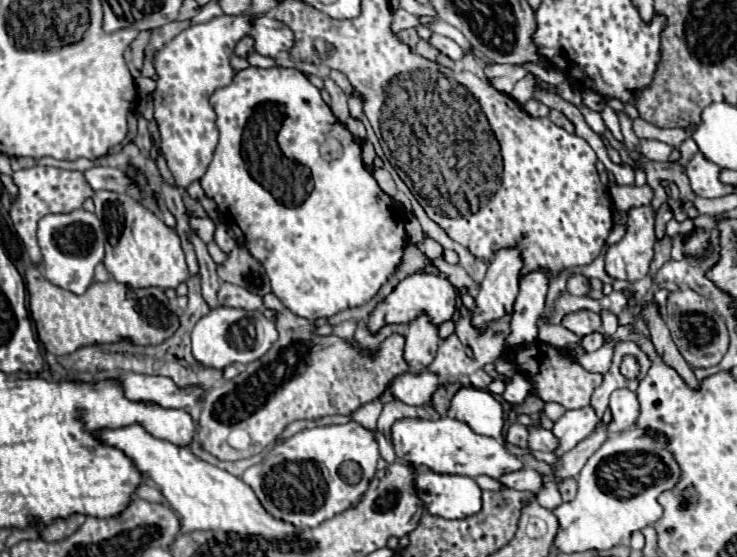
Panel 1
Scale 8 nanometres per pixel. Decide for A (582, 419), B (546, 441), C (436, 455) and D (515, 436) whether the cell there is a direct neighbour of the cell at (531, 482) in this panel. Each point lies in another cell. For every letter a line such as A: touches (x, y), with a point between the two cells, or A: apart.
A: apart
B: apart
C: touches (511, 472)
D: apart

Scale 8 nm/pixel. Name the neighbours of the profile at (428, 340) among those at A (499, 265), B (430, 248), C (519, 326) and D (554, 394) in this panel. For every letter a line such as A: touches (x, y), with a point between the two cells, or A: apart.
A: apart
B: apart
C: apart
D: apart

